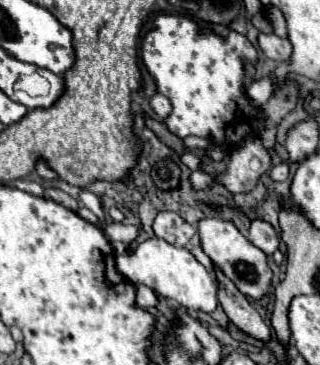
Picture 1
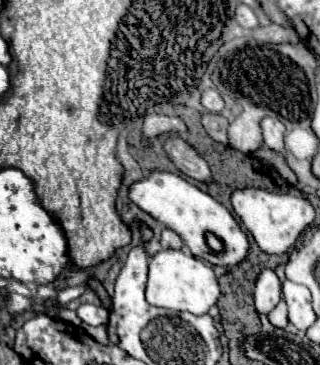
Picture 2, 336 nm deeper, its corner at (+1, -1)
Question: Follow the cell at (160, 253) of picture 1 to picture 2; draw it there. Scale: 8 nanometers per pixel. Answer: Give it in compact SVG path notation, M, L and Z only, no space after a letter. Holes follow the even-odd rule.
M160 250L150 258L146 300L152 306L178 310L178 312L192 312L200 316L200 314L208 314L208 310L216 304L218 296L220 296L218 280L212 268L200 258L192 254L184 254L182 250Z

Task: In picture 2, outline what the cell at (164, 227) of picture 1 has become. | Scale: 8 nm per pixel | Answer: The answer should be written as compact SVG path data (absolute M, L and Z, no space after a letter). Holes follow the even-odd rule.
M170 228L162 230L160 244L162 244L162 248L182 248L184 246L184 242L180 240L180 236L174 230L170 230Z

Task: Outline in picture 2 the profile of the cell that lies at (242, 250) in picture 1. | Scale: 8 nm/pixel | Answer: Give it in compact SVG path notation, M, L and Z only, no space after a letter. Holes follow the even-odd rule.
M150 172L146 180L130 188L130 200L152 218L172 228L190 252L214 266L238 266L248 254L248 238L234 216L210 194L202 192L188 180L168 172Z

